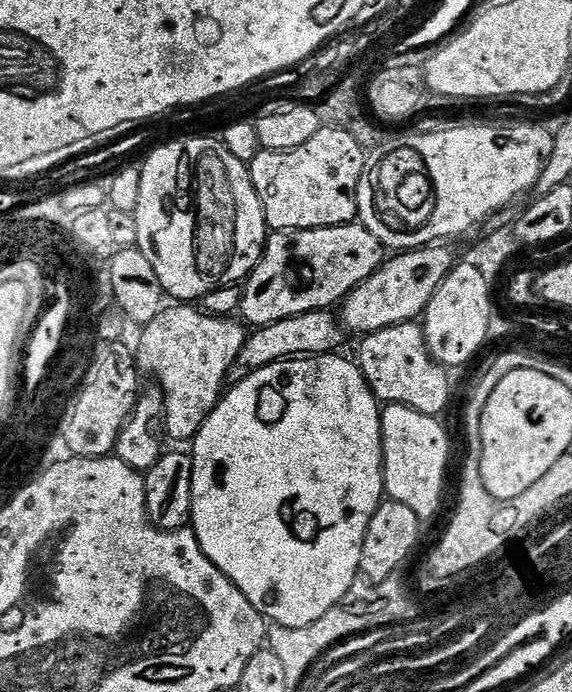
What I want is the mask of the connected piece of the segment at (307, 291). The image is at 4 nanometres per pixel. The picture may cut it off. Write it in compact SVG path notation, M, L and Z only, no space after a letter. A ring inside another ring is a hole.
M359 222L297 232L273 231L256 269L243 285L239 315L245 325L265 328L282 318L331 309L331 304L347 300L359 284L373 276L385 259L384 245Z

